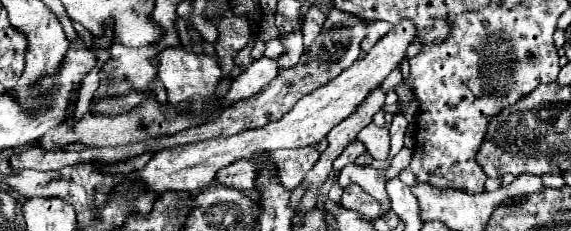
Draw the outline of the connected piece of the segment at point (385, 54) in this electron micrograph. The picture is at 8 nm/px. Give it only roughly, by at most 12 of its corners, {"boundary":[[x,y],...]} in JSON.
{"boundary":[[399,22],[329,84],[259,130],[173,146],[137,174],[197,192],[255,152],[321,142],[415,38]]}

